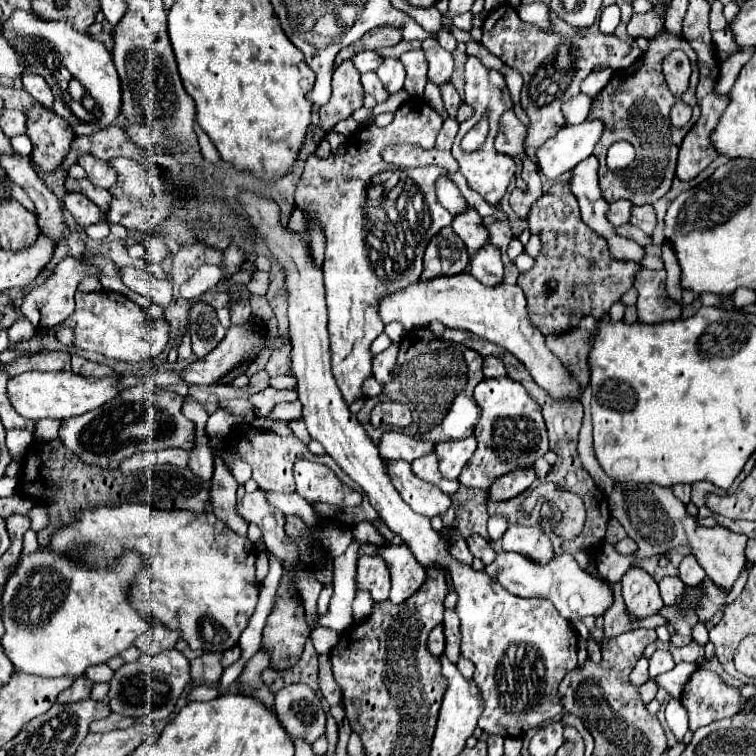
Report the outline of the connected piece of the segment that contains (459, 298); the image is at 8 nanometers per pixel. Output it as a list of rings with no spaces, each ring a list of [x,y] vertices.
[[[467,271],[455,277],[435,277],[435,281],[419,279],[407,289],[399,289],[395,293],[387,293],[387,297],[381,297],[377,313],[385,325],[399,321],[407,331],[427,327],[433,321],[439,321],[451,329],[471,331],[473,335],[511,351],[529,369],[535,383],[541,385],[551,397],[565,399],[579,393],[579,383],[545,347],[543,333],[531,323],[525,309],[525,295],[519,285],[499,283],[495,287],[487,287],[475,281],[475,277],[471,277]]]

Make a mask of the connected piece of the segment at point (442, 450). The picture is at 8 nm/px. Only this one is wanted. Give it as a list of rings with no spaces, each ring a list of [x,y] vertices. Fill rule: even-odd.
[[[467,437],[463,441],[455,443],[437,443],[435,451],[439,457],[439,471],[445,479],[455,481],[463,469],[463,465],[471,459],[473,451],[477,447],[475,437]]]

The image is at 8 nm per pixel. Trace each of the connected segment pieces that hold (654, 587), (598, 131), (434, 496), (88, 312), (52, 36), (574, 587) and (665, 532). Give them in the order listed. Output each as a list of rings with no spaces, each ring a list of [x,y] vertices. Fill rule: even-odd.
[[[639,565],[629,567],[629,571],[623,575],[621,591],[629,613],[635,617],[655,615],[663,607],[657,581]]]
[[[585,119],[583,123],[577,123],[577,125],[565,125],[555,137],[551,137],[543,147],[537,149],[537,165],[539,165],[539,169],[549,179],[557,179],[559,175],[571,171],[577,163],[585,161],[593,153],[593,149],[597,145],[597,141],[601,139],[603,131],[605,131],[605,123],[601,119]]]
[[[385,461],[385,469],[387,469],[387,475],[389,475],[393,487],[399,491],[403,501],[415,513],[433,517],[433,515],[441,515],[451,505],[451,499],[447,493],[443,493],[439,487],[415,477],[415,473],[411,473],[411,463]]]
[[[105,289],[93,293],[77,291],[75,303],[75,311],[65,325],[75,329],[75,347],[81,351],[99,353],[115,361],[139,363],[143,359],[157,359],[171,339],[171,329],[165,319],[149,319],[145,309],[121,293]]]
[[[15,11],[1,33],[15,49],[23,51],[27,63],[31,61],[33,71],[45,77],[55,93],[53,111],[67,119],[75,135],[89,135],[99,129],[107,129],[121,115],[121,85],[113,57],[103,43],[91,39],[89,35],[77,33],[67,21],[41,21],[31,11]],[[65,69],[83,87],[83,95],[79,99],[59,85],[59,77],[65,77]]]
[[[499,553],[493,563],[485,565],[485,571],[491,579],[501,583],[517,597],[549,599],[557,613],[571,623],[579,623],[583,617],[603,617],[613,605],[613,585],[581,569],[567,553],[553,557],[547,565],[539,565],[539,561],[527,561],[527,557],[519,553]]]
[[[617,483],[613,493],[609,495],[609,507],[611,515],[625,527],[631,539],[637,541],[637,557],[651,557],[657,553],[665,553],[665,549],[677,547],[677,545],[689,545],[691,553],[697,557],[697,561],[703,565],[707,577],[723,587],[731,589],[733,583],[739,579],[741,571],[747,567],[745,557],[745,543],[747,535],[733,533],[723,525],[715,527],[697,527],[697,521],[687,515],[685,505],[673,495],[669,487],[653,485],[653,483]]]

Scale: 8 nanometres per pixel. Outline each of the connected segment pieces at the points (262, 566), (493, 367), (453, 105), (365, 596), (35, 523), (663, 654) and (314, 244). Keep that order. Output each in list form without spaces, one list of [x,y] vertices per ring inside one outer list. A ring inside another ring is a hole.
[[[261,551],[259,555],[257,555],[257,579],[259,579],[259,583],[265,579],[265,575],[267,575],[269,571],[269,555],[265,553],[265,551]]]
[[[485,357],[483,373],[485,373],[485,377],[503,377],[505,375],[505,365],[497,357]]]
[[[447,81],[447,85],[439,87],[441,89],[441,95],[443,95],[443,101],[445,101],[445,109],[449,113],[449,117],[455,117],[457,115],[457,109],[461,105],[461,97],[455,89],[455,85],[451,81]]]
[[[359,591],[357,597],[355,597],[355,601],[353,601],[353,615],[355,615],[357,619],[361,619],[361,617],[367,617],[367,615],[371,613],[371,609],[373,609],[371,593]]]
[[[37,505],[29,511],[29,517],[31,517],[31,529],[41,531],[49,525],[49,507],[47,505]]]
[[[657,649],[649,659],[649,675],[651,677],[657,677],[673,667],[675,667],[675,661],[673,661],[673,655],[669,653],[669,649]]]
[[[313,227],[310,232],[312,254],[315,263],[319,267],[323,267],[323,259],[325,252],[325,234],[320,227]]]

